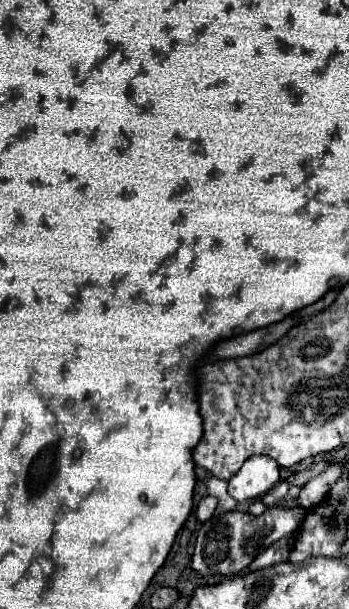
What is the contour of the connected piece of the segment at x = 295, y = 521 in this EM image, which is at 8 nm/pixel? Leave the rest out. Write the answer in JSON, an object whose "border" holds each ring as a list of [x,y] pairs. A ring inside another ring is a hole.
{"border":[[[271,508],[265,510],[261,516],[249,516],[241,512],[217,512],[211,520],[207,520],[195,542],[195,552],[191,558],[191,570],[199,574],[201,578],[221,574],[225,578],[237,576],[239,572],[245,572],[249,564],[255,560],[257,554],[261,554],[265,548],[275,544],[277,540],[291,536],[303,522],[307,510],[305,508]]]}

